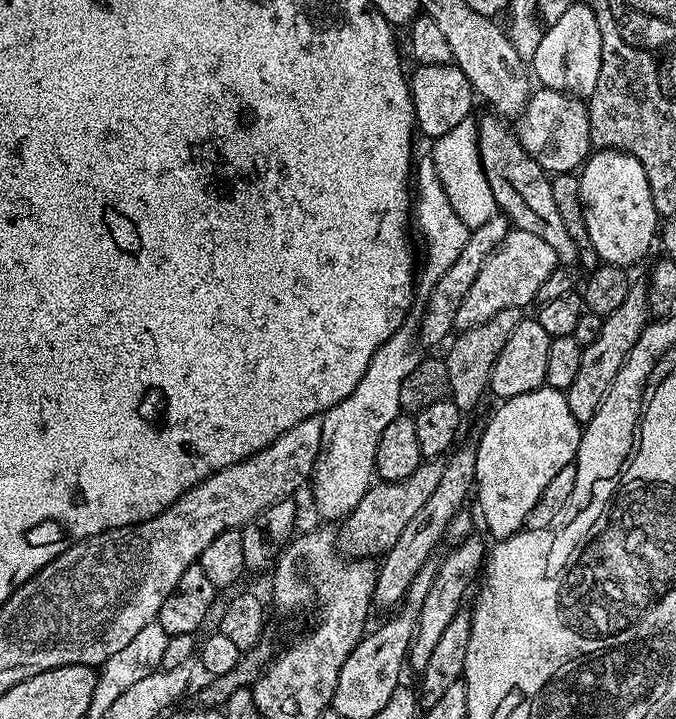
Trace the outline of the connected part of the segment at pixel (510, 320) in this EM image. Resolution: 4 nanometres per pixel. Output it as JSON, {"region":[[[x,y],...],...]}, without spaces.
{"region":[[[519,308],[498,310],[494,318],[482,322],[473,328],[465,328],[459,333],[460,337],[448,348],[448,353],[443,357],[446,362],[446,374],[450,374],[448,394],[453,404],[460,407],[461,413],[468,411],[483,398],[484,392],[489,391],[492,383],[494,362],[498,362],[498,354],[502,354],[502,346],[506,346],[510,334],[519,326],[522,312]]]}

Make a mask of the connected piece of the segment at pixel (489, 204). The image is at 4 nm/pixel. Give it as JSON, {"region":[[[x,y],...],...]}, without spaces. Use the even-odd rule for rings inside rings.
{"region":[[[468,116],[448,133],[440,134],[432,143],[428,157],[433,162],[436,176],[446,192],[446,198],[456,212],[458,218],[469,228],[482,226],[487,219],[497,215],[498,209],[489,180],[481,165],[479,148],[479,123],[477,119]],[[435,142],[435,143],[434,143]]]}

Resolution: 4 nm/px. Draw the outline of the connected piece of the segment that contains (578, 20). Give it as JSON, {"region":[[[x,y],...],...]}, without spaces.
{"region":[[[577,2],[556,23],[543,31],[530,67],[540,80],[541,87],[577,98],[592,96],[601,69],[601,30],[598,28],[597,16],[587,3]]]}

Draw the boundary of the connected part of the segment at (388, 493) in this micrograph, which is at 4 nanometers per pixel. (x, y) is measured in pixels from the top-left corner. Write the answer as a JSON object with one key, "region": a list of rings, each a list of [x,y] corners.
{"region":[[[421,462],[418,470],[414,470],[414,474],[410,474],[408,480],[389,480],[387,482],[373,483],[371,488],[366,490],[366,494],[362,494],[362,502],[358,502],[358,506],[348,516],[345,516],[342,523],[354,530],[354,532],[382,532],[380,536],[384,538],[386,547],[394,546],[394,542],[398,542],[398,534],[402,534],[402,530],[406,526],[406,522],[410,522],[410,518],[414,518],[414,514],[418,514],[418,510],[422,510],[426,498],[430,498],[430,494],[434,494],[434,486],[438,486],[439,479],[442,478],[443,463],[440,462]]]}

